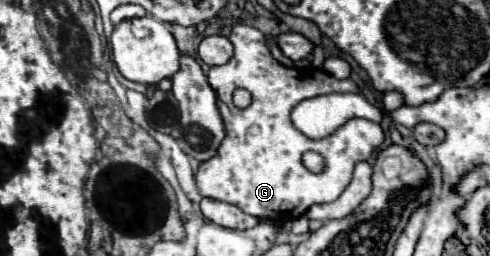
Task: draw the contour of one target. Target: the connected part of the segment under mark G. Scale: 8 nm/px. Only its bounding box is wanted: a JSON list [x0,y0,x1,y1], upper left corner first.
[196,23,384,225]

